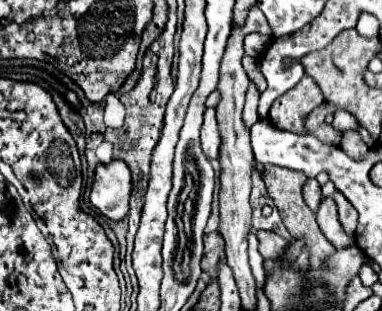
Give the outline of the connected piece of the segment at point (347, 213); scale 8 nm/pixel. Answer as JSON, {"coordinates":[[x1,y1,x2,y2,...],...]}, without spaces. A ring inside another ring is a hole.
{"coordinates":[[333,193,333,201,337,203,337,209,339,209,339,221,345,229,347,235,353,235,355,233,355,227,357,227,357,213,355,213,355,207,349,205,349,201,341,195,341,193]]}

